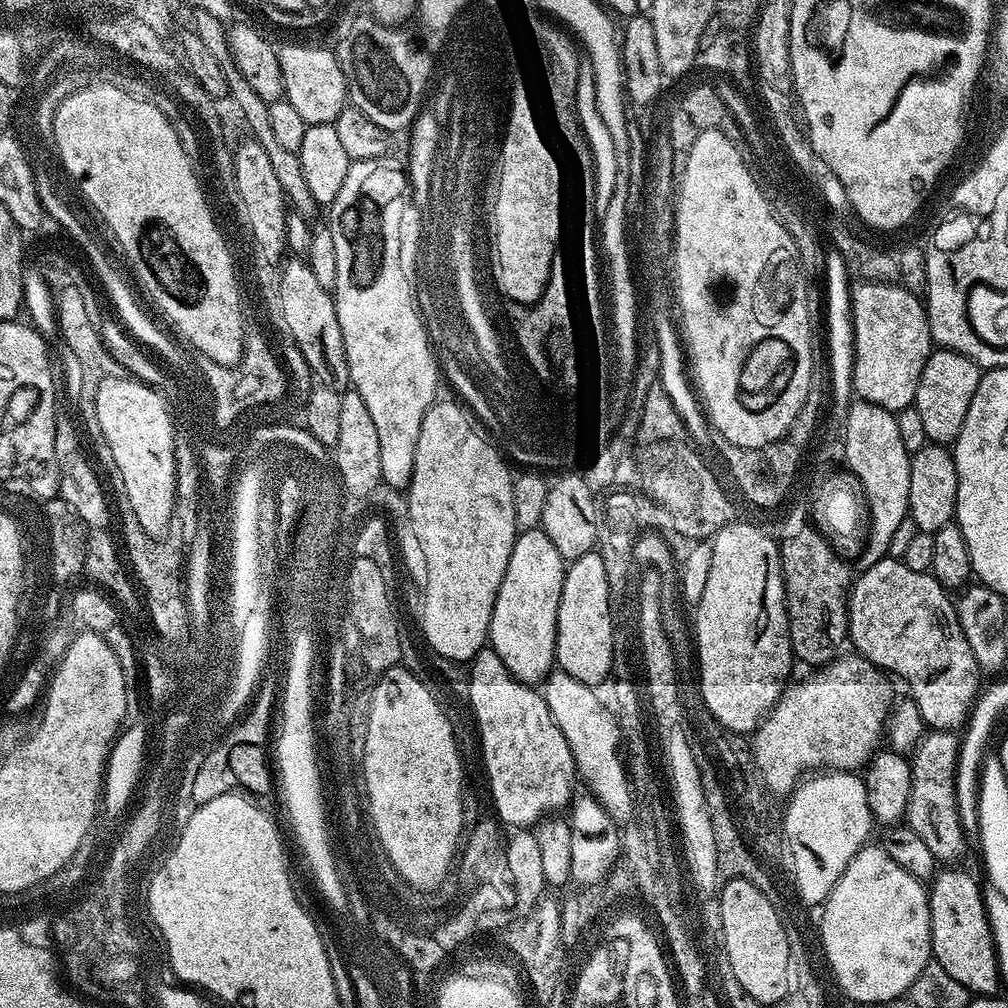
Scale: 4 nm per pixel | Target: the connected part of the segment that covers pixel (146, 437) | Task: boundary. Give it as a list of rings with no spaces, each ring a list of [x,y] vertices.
[[[109,374],[100,380],[96,392],[97,422],[99,435],[104,438],[103,447],[108,450],[110,464],[116,467],[120,475],[120,484],[124,487],[124,496],[128,499],[128,508],[134,519],[140,523],[139,530],[149,537],[160,538],[168,532],[168,509],[177,499],[177,466],[175,464],[174,430],[161,393],[155,387],[127,375]]]

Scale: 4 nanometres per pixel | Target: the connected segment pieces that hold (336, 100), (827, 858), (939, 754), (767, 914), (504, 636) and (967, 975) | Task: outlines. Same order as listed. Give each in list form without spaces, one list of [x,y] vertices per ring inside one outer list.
[[[288,44],[278,52],[284,83],[283,99],[298,110],[298,115],[309,124],[330,124],[338,119],[346,107],[348,87],[336,61],[335,51],[328,48],[311,48],[308,44]]]
[[[824,770],[812,774],[787,797],[788,809],[784,812],[784,840],[788,843],[788,852],[792,855],[792,868],[796,871],[796,892],[799,903],[823,905],[828,895],[834,890],[838,878],[850,866],[852,859],[860,849],[869,843],[868,835],[874,829],[874,821],[870,814],[870,802],[866,802],[866,786],[863,779],[855,771]]]
[[[929,731],[920,741],[910,757],[912,766],[912,789],[908,803],[907,827],[912,828],[926,842],[926,847],[935,854],[940,862],[960,862],[967,850],[964,841],[964,824],[960,821],[960,800],[956,797],[956,774],[958,775],[961,737],[956,732]]]
[[[742,879],[726,882],[720,902],[725,950],[735,977],[750,998],[765,1006],[779,1005],[792,991],[787,977],[792,946],[776,904],[758,887]]]
[[[537,526],[517,535],[514,550],[510,554],[510,562],[506,566],[506,574],[502,578],[502,586],[498,586],[488,638],[490,647],[498,654],[498,658],[502,658],[506,670],[510,670],[514,679],[522,681],[523,684],[539,685],[544,677],[553,671],[557,663],[556,619],[560,601],[559,585],[563,581],[565,570],[564,557],[558,554],[558,550],[554,550],[554,542],[550,542],[543,528]]]
[[[948,866],[945,870],[937,871],[930,884],[928,894],[928,909],[930,910],[930,926],[932,927],[932,955],[935,963],[966,986],[969,992],[977,997],[996,996],[1002,988],[999,962],[996,960],[995,942],[992,941],[991,927],[988,925],[988,916],[985,893],[980,893],[980,884],[968,872],[963,872],[960,866]]]

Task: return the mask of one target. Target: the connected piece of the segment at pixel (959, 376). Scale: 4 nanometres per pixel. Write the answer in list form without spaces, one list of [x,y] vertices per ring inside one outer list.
[[[940,348],[928,355],[922,378],[918,378],[914,406],[931,443],[955,445],[962,422],[966,422],[966,410],[970,410],[970,402],[974,402],[974,390],[978,390],[981,375],[980,365],[949,348]]]

